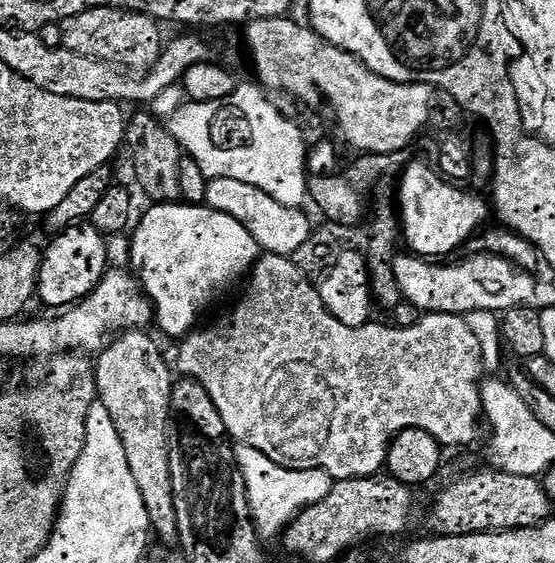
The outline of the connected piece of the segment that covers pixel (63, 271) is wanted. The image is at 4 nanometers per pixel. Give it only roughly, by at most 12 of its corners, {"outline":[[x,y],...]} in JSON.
{"outline":[[70,226],[42,251],[37,298],[70,308],[107,273],[108,239]]}

